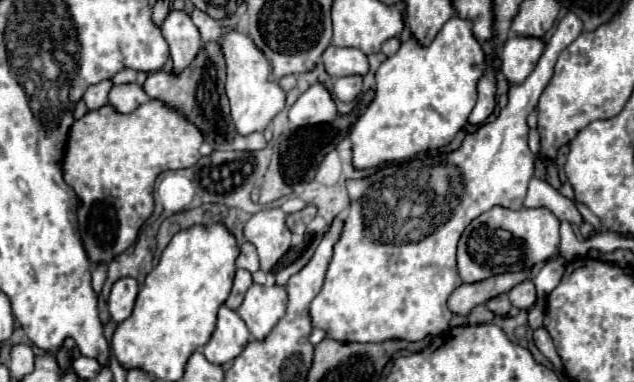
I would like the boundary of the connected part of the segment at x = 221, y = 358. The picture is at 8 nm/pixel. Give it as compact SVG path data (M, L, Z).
M222 304L218 310L216 330L202 352L212 364L228 364L244 350L248 340L250 332L246 322L238 316L236 310L230 310Z

